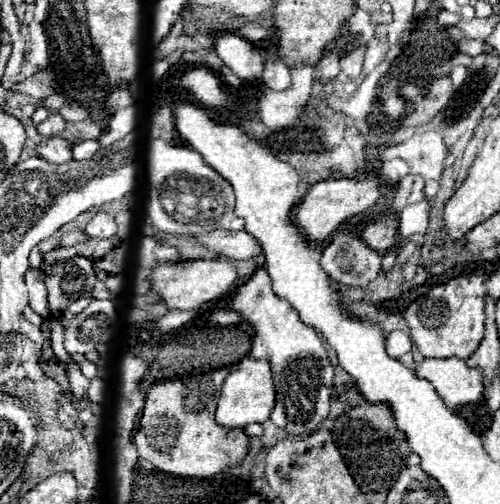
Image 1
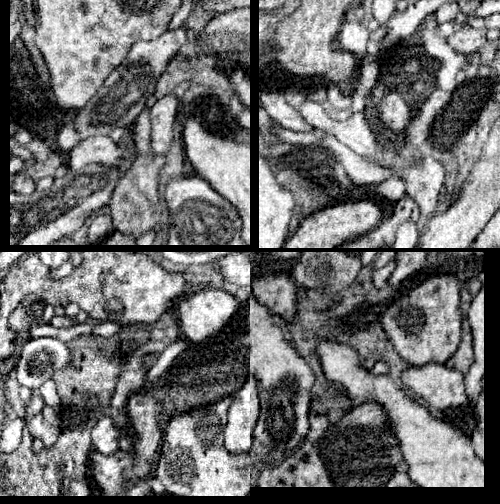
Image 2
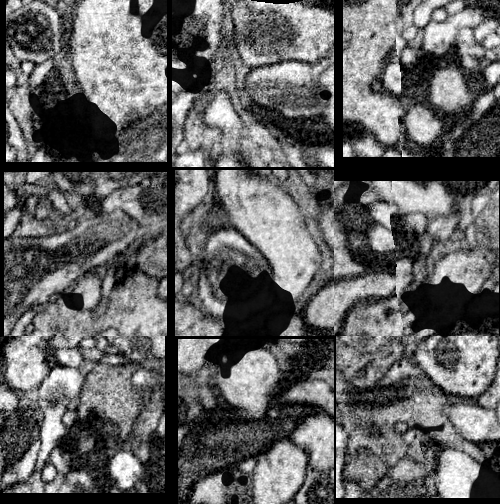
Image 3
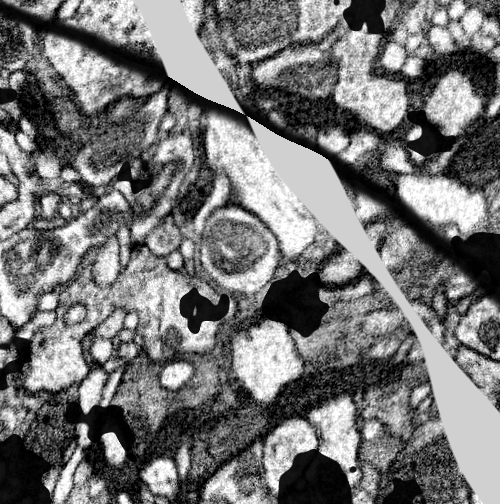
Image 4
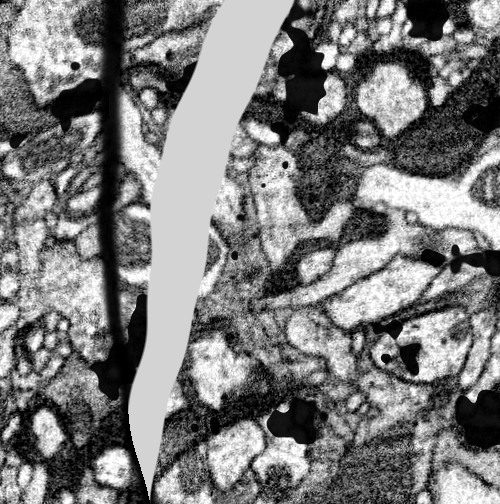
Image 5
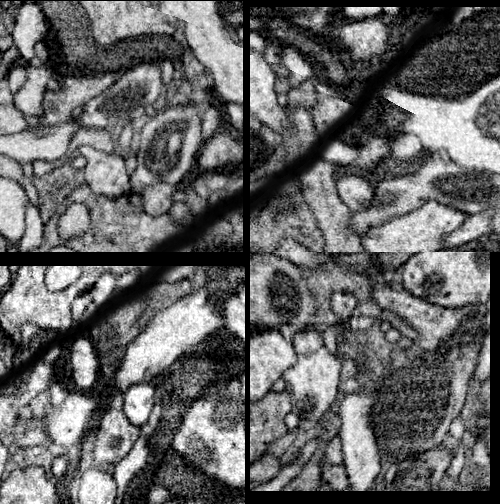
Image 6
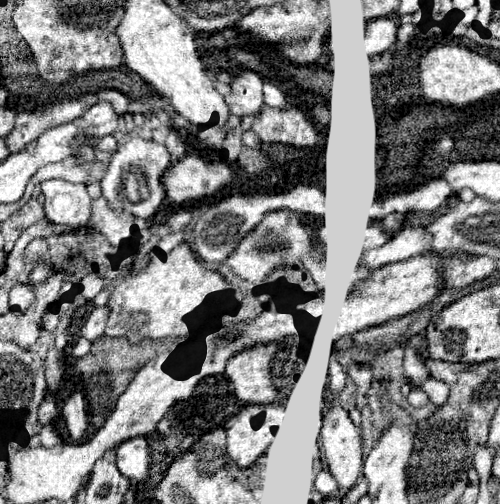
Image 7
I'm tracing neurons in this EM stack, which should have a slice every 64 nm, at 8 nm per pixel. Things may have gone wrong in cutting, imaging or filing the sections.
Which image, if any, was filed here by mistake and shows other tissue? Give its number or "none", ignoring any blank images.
none

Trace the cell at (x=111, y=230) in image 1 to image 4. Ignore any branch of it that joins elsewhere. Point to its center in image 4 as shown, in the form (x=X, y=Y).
(x=109, y=265)

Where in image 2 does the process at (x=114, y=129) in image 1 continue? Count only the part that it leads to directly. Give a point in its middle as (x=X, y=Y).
(x=96, y=151)

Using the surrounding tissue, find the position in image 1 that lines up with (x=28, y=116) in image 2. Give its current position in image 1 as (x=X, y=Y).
(x=68, y=82)

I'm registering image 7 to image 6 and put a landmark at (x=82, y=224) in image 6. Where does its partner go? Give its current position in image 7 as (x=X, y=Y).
(x=44, y=259)

